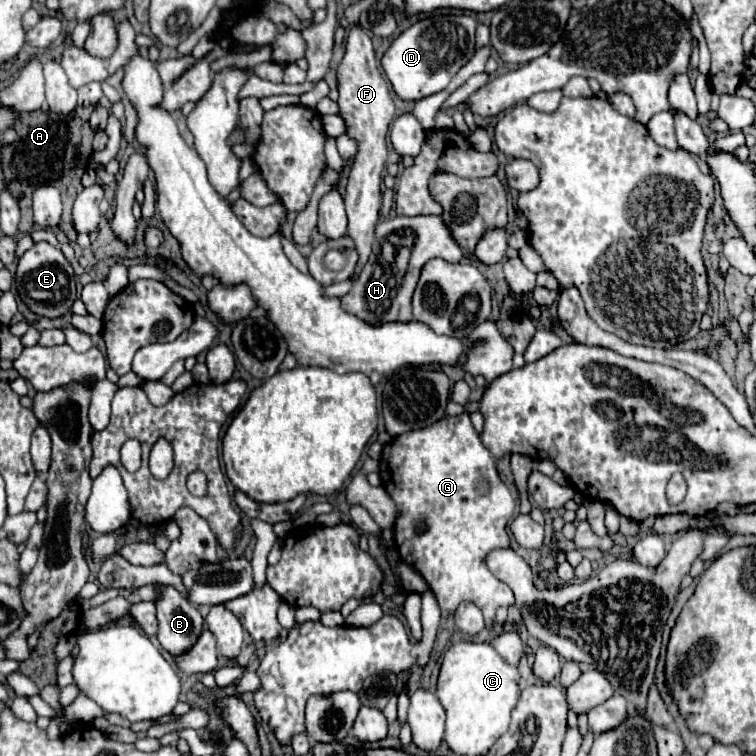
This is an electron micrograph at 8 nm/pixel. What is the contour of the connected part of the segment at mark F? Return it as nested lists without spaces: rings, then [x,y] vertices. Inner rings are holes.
[[[353,26],[349,30],[347,52],[339,64],[337,80],[339,80],[341,116],[349,126],[347,134],[351,138],[359,140],[359,152],[355,156],[351,176],[347,182],[347,192],[345,192],[345,210],[347,210],[347,220],[349,220],[347,236],[355,242],[355,248],[359,252],[359,260],[357,260],[355,272],[351,276],[357,276],[363,270],[363,266],[371,254],[371,244],[375,238],[375,224],[379,220],[379,208],[381,208],[381,178],[383,178],[385,160],[387,160],[385,134],[387,134],[389,122],[395,114],[389,84],[377,70],[371,38],[367,36],[367,32],[363,32],[357,26]]]

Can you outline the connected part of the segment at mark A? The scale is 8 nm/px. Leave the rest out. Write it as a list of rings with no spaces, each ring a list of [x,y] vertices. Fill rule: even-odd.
[[[77,106],[67,116],[37,110],[37,112],[27,112],[17,120],[15,130],[17,130],[19,138],[17,138],[17,142],[12,143],[12,146],[6,146],[3,149],[1,161],[7,190],[11,192],[11,196],[15,196],[15,200],[21,208],[19,230],[23,234],[31,232],[31,228],[33,228],[31,194],[35,188],[45,186],[45,184],[59,188],[67,210],[71,210],[75,196],[79,194],[79,190],[83,190],[81,176],[85,172],[85,162],[93,154],[91,138],[95,134],[89,128],[89,116],[91,116],[91,108]],[[71,122],[85,122],[85,124],[71,124]]]

